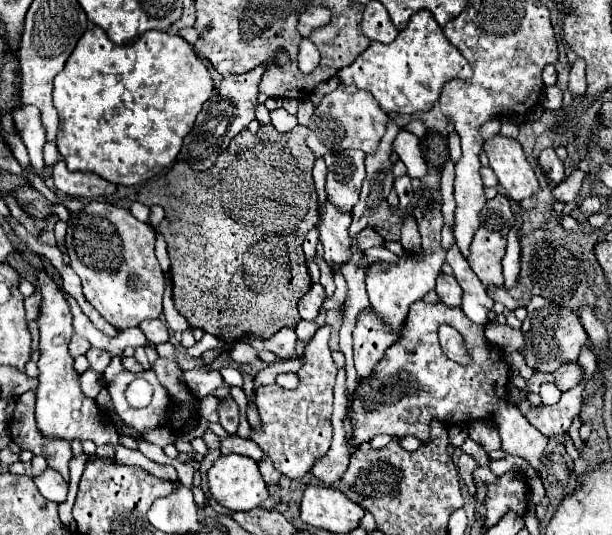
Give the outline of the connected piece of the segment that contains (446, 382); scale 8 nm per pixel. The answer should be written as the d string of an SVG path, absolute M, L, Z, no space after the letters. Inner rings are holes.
M441 301L413 303L405 319L401 341L385 351L381 363L375 365L371 383L369 379L359 379L359 391L355 391L355 403L351 403L351 419L355 419L355 447L377 435L415 435L419 441L427 443L433 419L441 419L443 425L451 427L493 417L501 437L501 449L509 455L527 459L535 469L539 469L543 465L541 459L549 439L539 433L515 405L509 403L509 365L503 351L495 345L491 347L483 331L485 327L473 323L461 307L447 307ZM439 325L451 325L463 335L473 359L469 367L447 359L441 351L437 339ZM369 391L377 397L387 395L391 401L367 405L365 397L369 397Z

